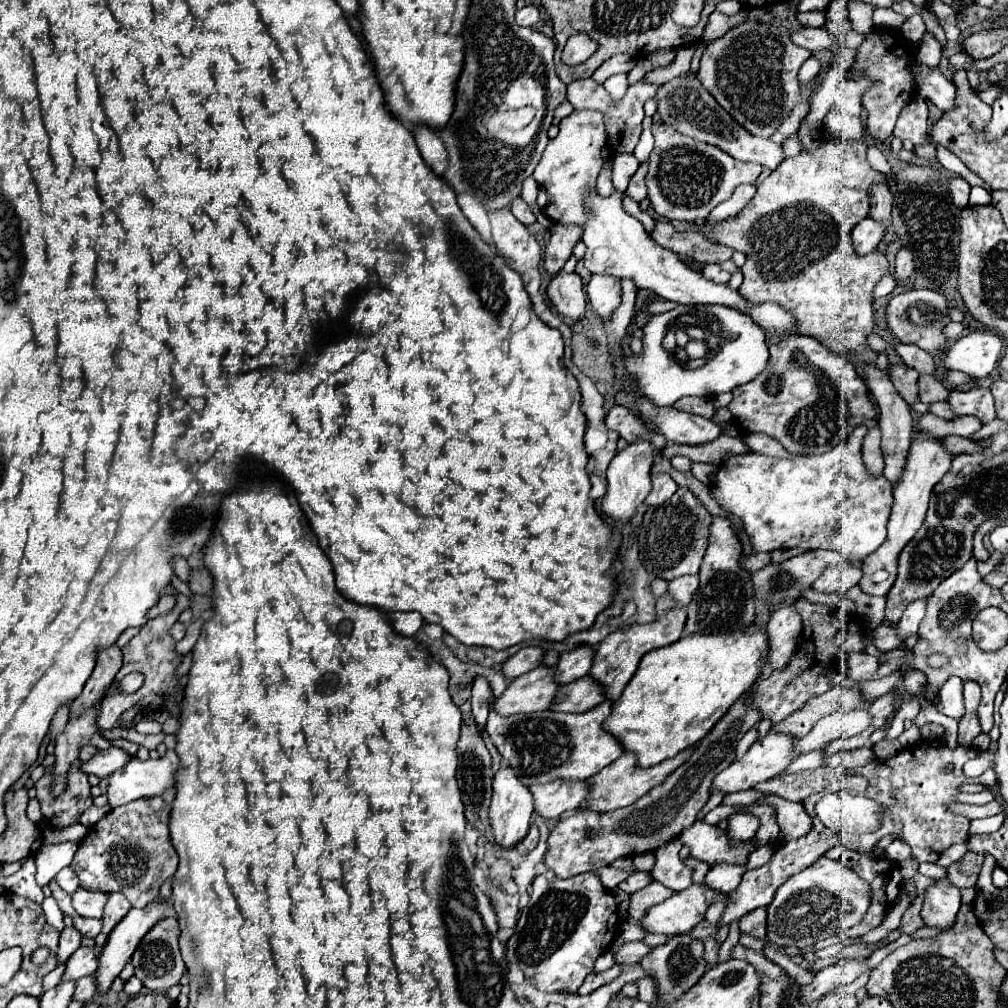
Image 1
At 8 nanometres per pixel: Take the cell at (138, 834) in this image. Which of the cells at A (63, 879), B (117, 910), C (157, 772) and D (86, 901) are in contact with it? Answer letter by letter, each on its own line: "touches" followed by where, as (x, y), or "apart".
A: touches (76, 876)
B: touches (124, 897)
C: touches (144, 797)
D: touches (94, 890)

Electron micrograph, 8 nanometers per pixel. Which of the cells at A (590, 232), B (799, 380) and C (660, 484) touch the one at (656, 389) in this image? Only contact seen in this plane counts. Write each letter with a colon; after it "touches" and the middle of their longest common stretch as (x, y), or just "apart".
A: touches (757, 325)
B: touches (757, 373)
C: apart

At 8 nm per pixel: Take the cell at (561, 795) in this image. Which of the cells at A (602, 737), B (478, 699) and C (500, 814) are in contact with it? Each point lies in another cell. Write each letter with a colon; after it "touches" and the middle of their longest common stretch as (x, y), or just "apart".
A: touches (558, 778)
B: apart
C: touches (532, 798)

